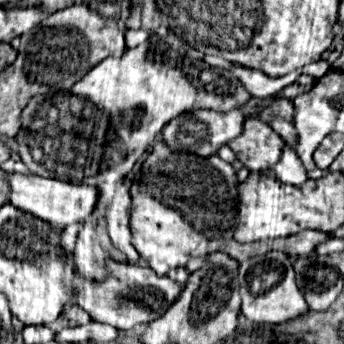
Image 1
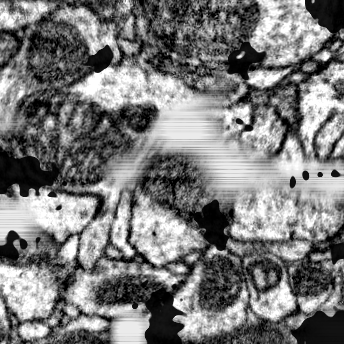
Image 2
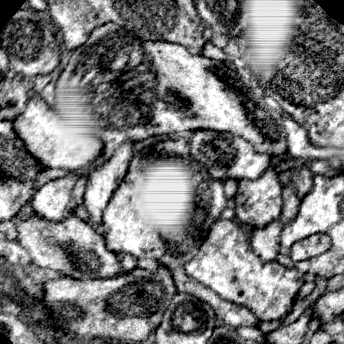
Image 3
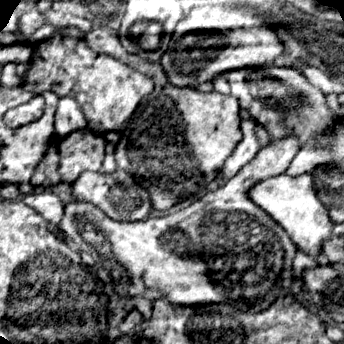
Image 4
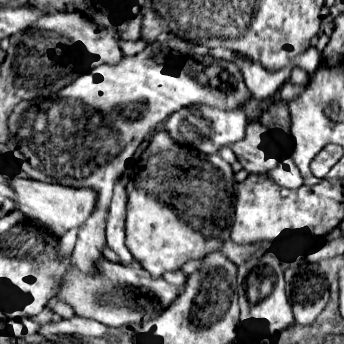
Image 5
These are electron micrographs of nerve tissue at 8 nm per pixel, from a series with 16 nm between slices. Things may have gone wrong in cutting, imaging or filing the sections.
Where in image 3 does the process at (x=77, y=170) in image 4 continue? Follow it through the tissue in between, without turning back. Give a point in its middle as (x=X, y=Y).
(x=257, y=203)

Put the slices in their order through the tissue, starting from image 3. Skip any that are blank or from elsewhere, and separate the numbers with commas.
3, 1, 5, 2, 4

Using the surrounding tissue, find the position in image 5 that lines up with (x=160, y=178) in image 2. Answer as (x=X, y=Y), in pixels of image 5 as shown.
(x=152, y=173)

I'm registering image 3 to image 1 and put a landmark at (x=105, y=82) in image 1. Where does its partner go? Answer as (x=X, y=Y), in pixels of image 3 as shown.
(x=169, y=59)

